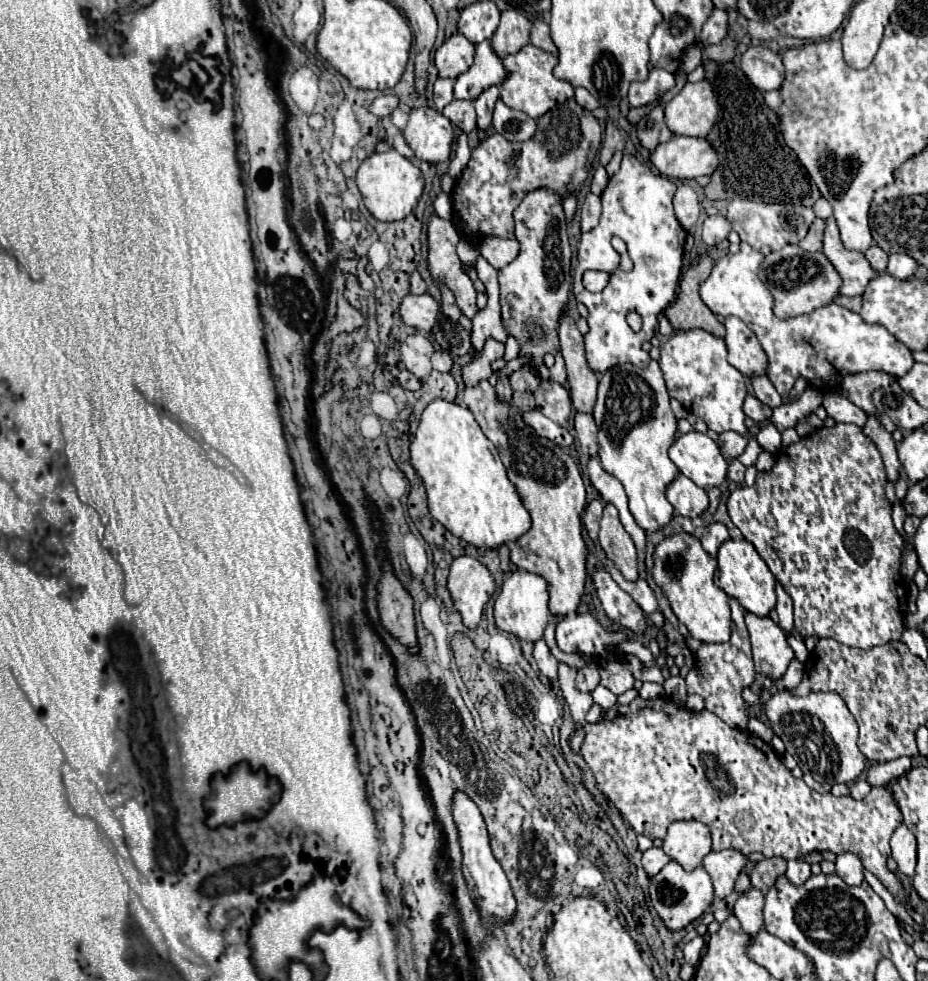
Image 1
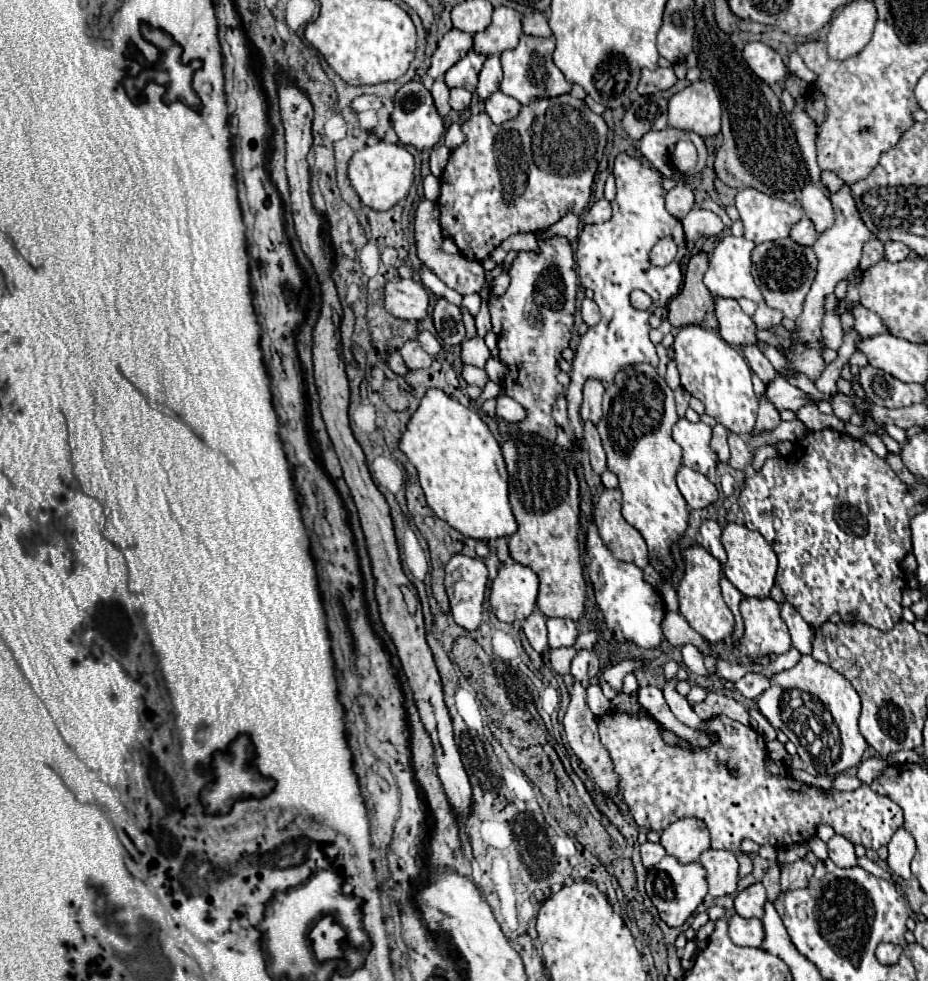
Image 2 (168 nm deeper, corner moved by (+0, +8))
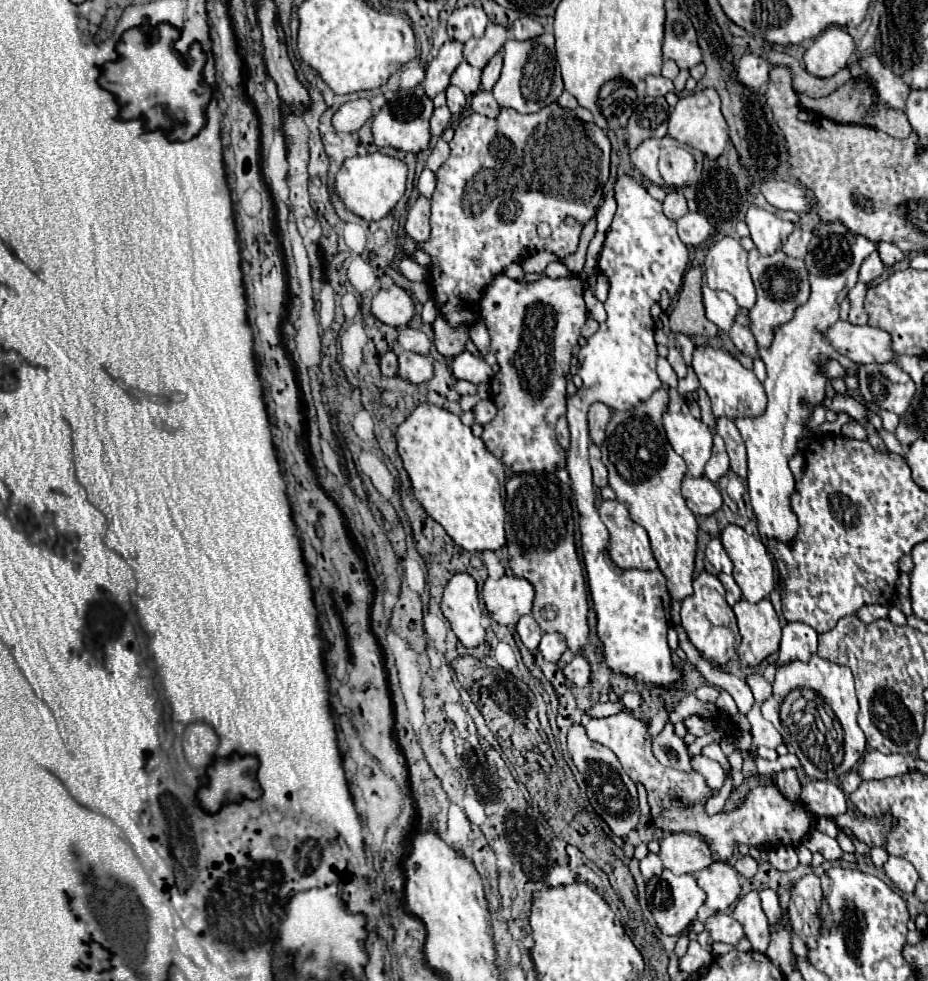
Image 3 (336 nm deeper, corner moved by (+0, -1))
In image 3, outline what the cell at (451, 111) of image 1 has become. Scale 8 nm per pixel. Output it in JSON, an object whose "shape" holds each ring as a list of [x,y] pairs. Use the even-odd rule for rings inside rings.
{"shape":[[[457,86],[447,88],[447,106],[449,106],[451,114],[459,114],[461,108],[465,106],[465,94]]]}

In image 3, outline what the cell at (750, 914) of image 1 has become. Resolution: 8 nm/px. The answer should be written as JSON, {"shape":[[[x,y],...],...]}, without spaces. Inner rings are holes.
{"shape":[[[749,892],[737,902],[733,918],[743,926],[745,938],[753,944],[753,950],[765,952],[769,946],[769,924],[757,892]]]}

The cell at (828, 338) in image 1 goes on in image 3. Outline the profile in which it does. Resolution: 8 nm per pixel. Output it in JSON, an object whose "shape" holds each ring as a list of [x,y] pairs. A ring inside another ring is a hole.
{"shape":[[[725,236],[709,248],[705,256],[705,282],[713,290],[725,290],[733,294],[741,308],[751,308],[755,304],[755,286],[747,268],[747,250],[739,244],[737,238]]]}

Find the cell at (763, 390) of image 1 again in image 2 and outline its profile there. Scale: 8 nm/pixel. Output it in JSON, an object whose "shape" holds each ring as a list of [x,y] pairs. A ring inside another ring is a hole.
{"shape":[[[751,345],[751,347],[743,347],[743,353],[745,353],[745,359],[749,363],[749,367],[753,369],[753,373],[759,375],[759,379],[763,383],[769,383],[777,377],[777,371],[773,369],[773,365],[767,361],[767,357],[757,349],[757,345]]]}

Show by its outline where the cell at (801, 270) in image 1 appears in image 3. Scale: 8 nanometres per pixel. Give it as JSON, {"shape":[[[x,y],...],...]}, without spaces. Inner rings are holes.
{"shape":[[[757,248],[749,252],[749,272],[753,276],[755,288],[757,288],[757,302],[749,310],[749,330],[755,334],[755,340],[767,348],[773,342],[773,330],[789,322],[793,318],[793,312],[797,306],[807,302],[809,298],[809,280],[807,280],[807,268],[803,260],[789,258],[785,252],[775,252],[771,256],[759,254]]]}

